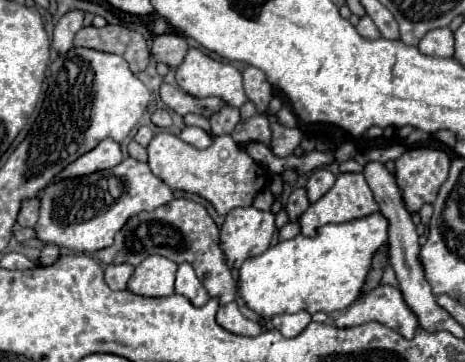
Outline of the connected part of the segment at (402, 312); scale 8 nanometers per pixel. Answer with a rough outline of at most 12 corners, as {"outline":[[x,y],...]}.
{"outline":[[377,285],[335,321],[337,327],[377,321],[405,339],[415,313],[397,287]]}

